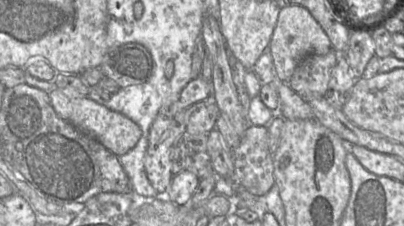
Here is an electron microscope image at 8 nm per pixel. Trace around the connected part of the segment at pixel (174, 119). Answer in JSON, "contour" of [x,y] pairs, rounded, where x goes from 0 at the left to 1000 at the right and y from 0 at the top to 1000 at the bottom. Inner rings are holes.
{"contour":[[[446,442],[406,473],[374,549],[366,593],[366,650],[356,695],[361,774],[389,854],[411,850],[428,788],[423,757],[421,673],[431,633],[463,575],[463,473]]]}

